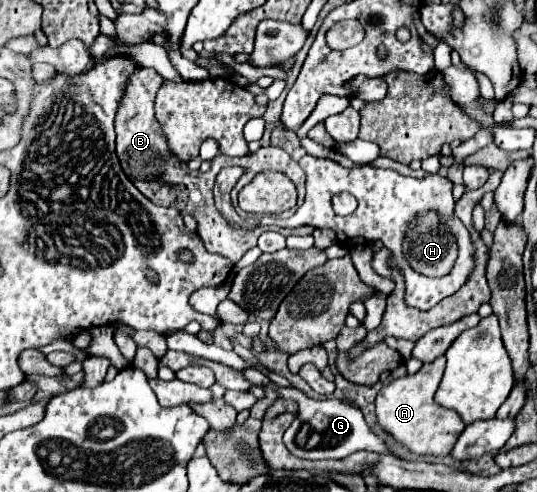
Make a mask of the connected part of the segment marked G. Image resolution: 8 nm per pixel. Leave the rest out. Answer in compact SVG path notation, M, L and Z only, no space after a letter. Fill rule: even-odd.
M303 397L297 403L299 403L299 417L291 423L291 427L283 435L285 447L295 457L301 457L301 459L343 459L343 457L347 457L347 455L351 455L355 451L373 451L373 453L379 453L379 455L395 455L383 443L383 439L379 439L369 429L369 425L363 419L361 409L357 409L353 405L347 405L347 403L339 401L339 399L317 401L317 399ZM313 431L321 437L321 443L311 449L309 441L311 441Z

